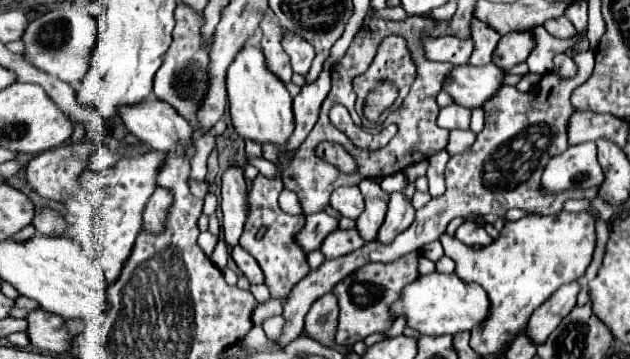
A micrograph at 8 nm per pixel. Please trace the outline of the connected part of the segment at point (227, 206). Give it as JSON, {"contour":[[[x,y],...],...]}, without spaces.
{"contour":[[[231,165],[221,177],[221,209],[223,209],[223,239],[229,247],[239,243],[245,223],[247,185],[241,165]]]}

